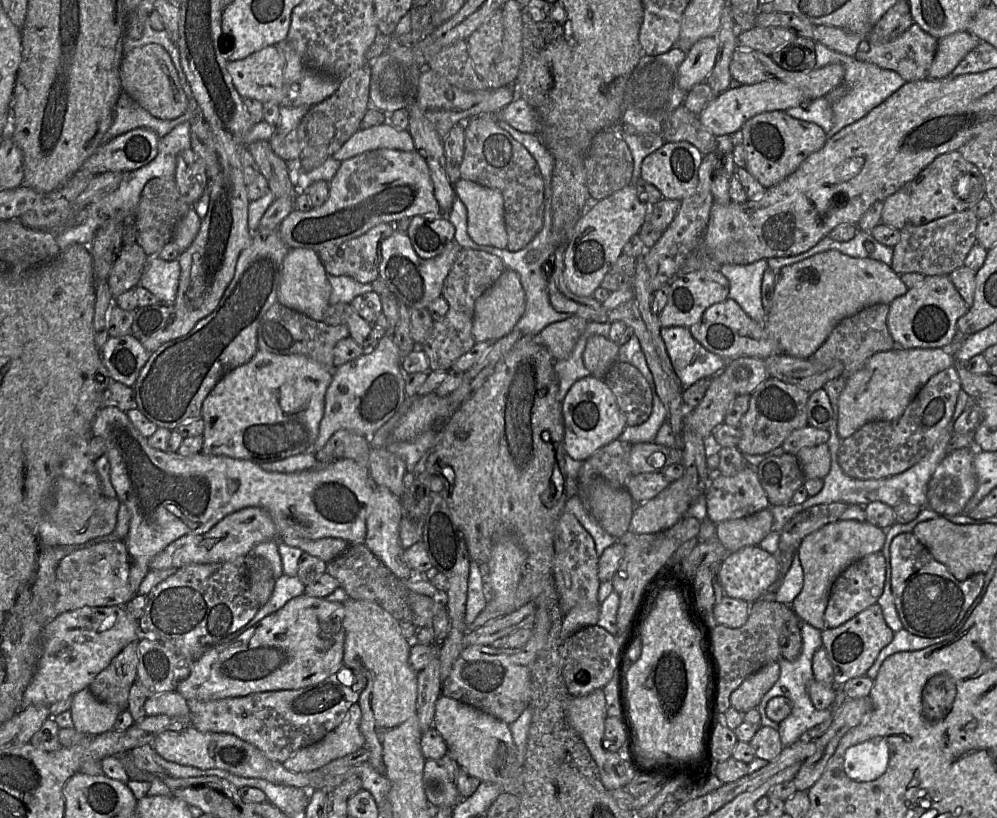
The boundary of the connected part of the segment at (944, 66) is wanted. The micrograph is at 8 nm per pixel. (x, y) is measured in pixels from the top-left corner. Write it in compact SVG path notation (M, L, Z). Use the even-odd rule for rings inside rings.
M958 31L939 39L928 77L941 79L951 75L961 60L975 49L980 41L968 31Z

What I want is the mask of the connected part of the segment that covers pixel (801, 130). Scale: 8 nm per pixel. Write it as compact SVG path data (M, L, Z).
M779 111L764 112L749 119L736 137L746 152L747 171L766 189L795 172L808 156L822 149L828 139L820 126Z

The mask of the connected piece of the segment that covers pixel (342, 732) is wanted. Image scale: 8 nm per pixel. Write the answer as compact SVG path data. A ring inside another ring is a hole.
M354 703L336 728L320 741L296 751L283 762L283 766L293 772L313 771L357 751L365 745L365 738L360 731L361 716L359 703Z

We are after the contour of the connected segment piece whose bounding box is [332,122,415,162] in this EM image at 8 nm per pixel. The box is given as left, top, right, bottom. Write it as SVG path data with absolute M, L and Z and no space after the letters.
M388 122L360 129L352 135L332 156L343 162L366 151L388 148L402 151L415 150L411 134Z

